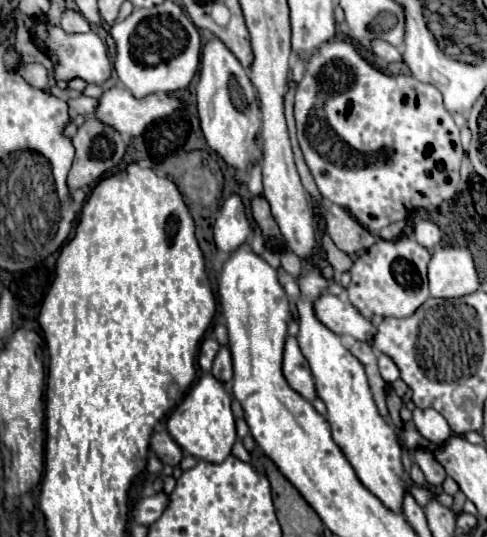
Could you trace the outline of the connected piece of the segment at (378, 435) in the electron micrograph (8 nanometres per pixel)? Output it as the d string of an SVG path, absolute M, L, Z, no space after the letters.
M318 241L318 253L312 257L300 257L302 271L298 275L298 287L300 287L300 299L296 301L298 307L298 343L304 353L304 357L310 363L318 397L326 403L328 415L326 421L332 429L332 439L338 443L350 465L354 467L358 479L362 485L374 493L388 509L400 511L402 509L402 497L404 497L404 481L402 481L402 447L396 437L396 429L386 423L384 417L380 417L376 403L372 399L372 391L364 373L362 363L342 345L342 339L330 331L324 323L318 321L314 313L314 301L328 291L328 287L334 283L324 275L324 269L320 267L318 259L326 259L326 251L322 243Z

